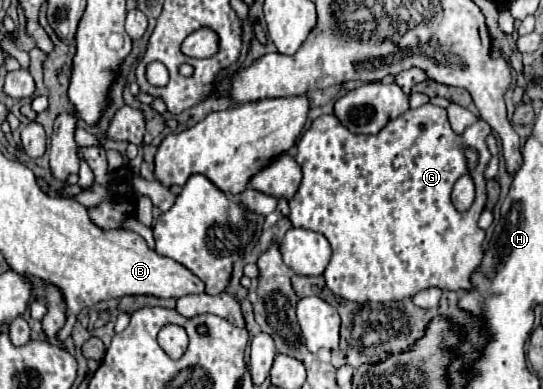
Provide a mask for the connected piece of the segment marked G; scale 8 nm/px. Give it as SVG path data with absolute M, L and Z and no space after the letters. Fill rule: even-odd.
M430 103L408 109L400 117L388 121L376 135L350 133L334 115L322 115L312 121L298 143L296 163L302 169L302 183L290 199L288 219L294 227L322 233L330 241L332 259L324 271L324 279L334 295L356 303L386 303L414 297L414 293L428 287L438 287L442 291L474 289L470 277L484 259L482 243L486 233L478 227L478 217L488 197L484 169L490 161L490 151L486 149L486 135L490 131L490 125L478 119L464 135L456 135L446 119L446 109ZM464 145L474 147L480 161L472 171L476 199L468 211L460 213L452 205L450 193L456 179L468 171L462 151Z

